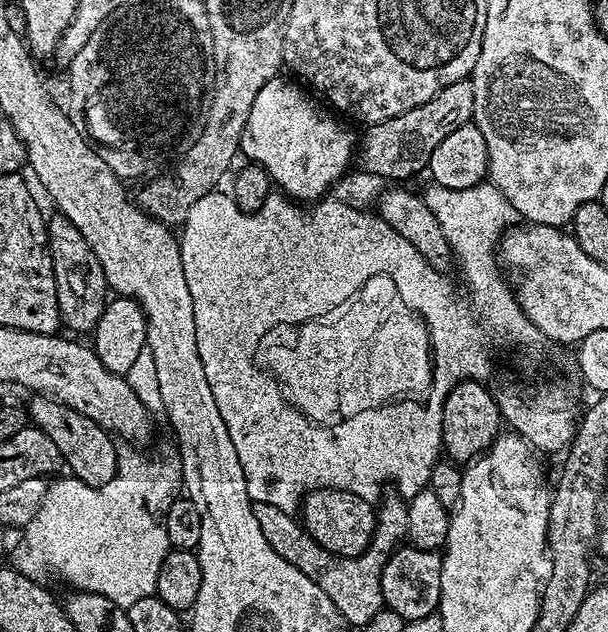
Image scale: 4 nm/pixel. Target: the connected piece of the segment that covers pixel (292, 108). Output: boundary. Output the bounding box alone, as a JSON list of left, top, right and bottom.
[240,78,356,201]

